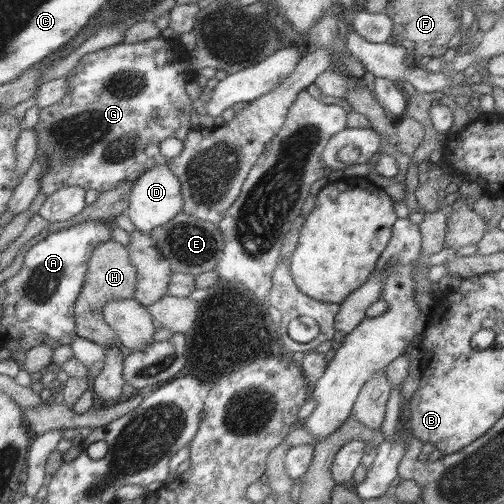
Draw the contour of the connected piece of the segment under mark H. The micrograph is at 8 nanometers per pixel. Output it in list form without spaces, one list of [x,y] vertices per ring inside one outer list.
[[[113,239],[99,244],[99,247],[89,256],[81,290],[73,303],[76,336],[104,348],[114,344],[117,341],[116,334],[104,323],[101,309],[111,300],[133,299],[137,284],[136,276],[136,268],[131,264],[129,252],[125,247],[114,242]]]

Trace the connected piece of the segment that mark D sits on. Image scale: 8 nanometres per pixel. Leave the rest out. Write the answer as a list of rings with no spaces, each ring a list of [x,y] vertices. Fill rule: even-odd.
[[[164,163],[145,170],[135,179],[131,193],[129,193],[129,205],[127,205],[125,216],[134,224],[137,231],[149,234],[153,228],[165,225],[175,215],[181,213],[181,207],[183,207],[183,202],[181,202],[179,180]]]

